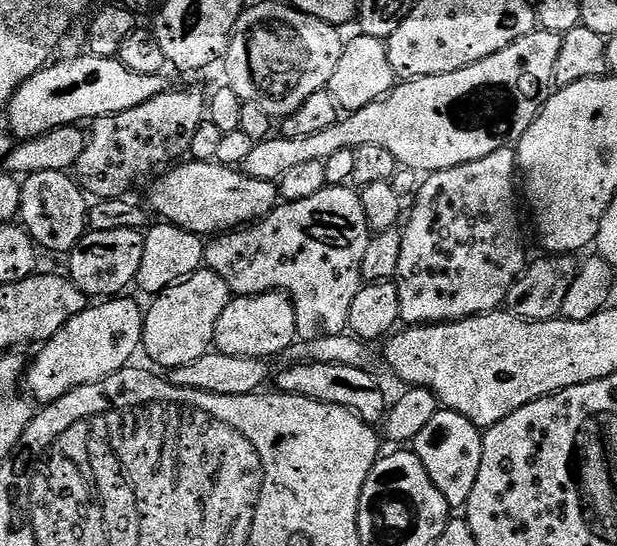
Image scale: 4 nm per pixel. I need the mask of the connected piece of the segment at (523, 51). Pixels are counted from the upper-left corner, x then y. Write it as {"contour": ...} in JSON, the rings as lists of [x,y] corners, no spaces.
{"contour":[[[536,29],[513,41],[513,45],[505,45],[505,49],[473,65],[465,65],[465,69],[457,69],[457,73],[430,75],[400,82],[384,99],[373,101],[373,105],[365,105],[365,109],[344,114],[336,123],[329,125],[329,129],[321,129],[321,133],[288,139],[268,137],[260,143],[248,146],[241,170],[251,179],[275,183],[282,180],[289,169],[305,161],[325,161],[333,157],[333,153],[341,153],[341,149],[354,151],[356,147],[365,145],[381,145],[381,149],[393,153],[400,168],[408,167],[411,171],[423,171],[422,173],[444,171],[457,165],[465,165],[469,161],[481,161],[481,157],[497,153],[497,149],[518,144],[525,129],[529,129],[531,122],[538,117],[544,100],[553,91],[553,65],[557,65],[562,40],[563,36],[557,33]]]}

